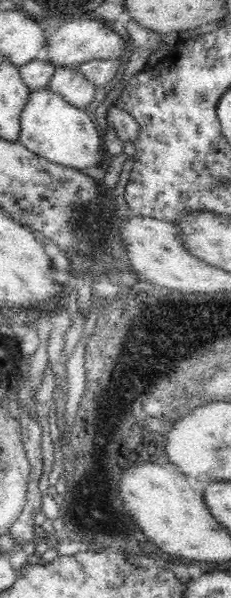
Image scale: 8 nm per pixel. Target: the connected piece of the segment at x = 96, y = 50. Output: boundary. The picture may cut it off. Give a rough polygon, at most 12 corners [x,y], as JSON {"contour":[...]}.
{"contour":[[87,16],[63,22],[46,38],[42,57],[78,68],[118,60],[125,41]]}

